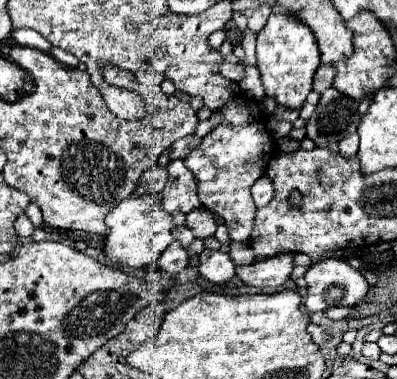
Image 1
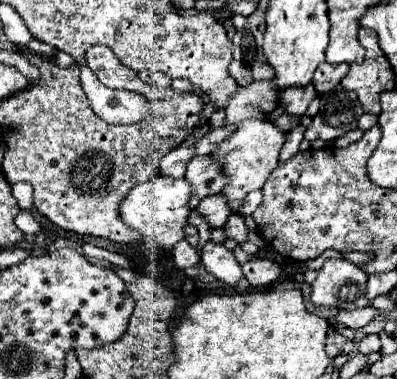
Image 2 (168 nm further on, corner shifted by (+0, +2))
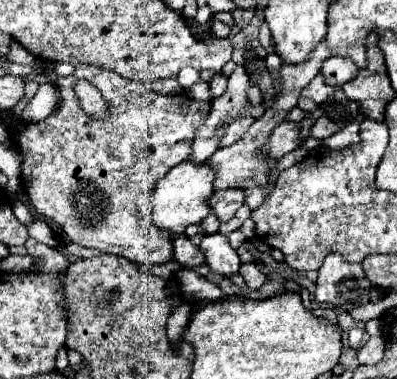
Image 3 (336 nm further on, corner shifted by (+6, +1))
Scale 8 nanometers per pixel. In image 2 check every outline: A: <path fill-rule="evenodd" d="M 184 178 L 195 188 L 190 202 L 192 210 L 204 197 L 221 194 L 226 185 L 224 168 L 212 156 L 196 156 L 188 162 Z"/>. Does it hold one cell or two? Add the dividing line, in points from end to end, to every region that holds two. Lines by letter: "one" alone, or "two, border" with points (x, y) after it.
A: one

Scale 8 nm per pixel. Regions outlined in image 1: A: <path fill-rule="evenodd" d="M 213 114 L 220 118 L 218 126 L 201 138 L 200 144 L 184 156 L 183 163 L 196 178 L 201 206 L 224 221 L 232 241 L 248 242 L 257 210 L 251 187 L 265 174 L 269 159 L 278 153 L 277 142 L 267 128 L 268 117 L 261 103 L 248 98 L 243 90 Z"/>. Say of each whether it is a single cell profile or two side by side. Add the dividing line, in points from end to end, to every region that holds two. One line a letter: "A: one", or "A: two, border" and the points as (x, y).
A: one

